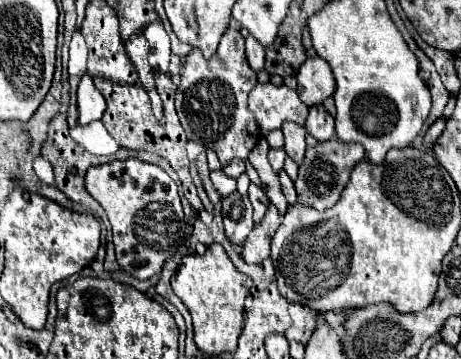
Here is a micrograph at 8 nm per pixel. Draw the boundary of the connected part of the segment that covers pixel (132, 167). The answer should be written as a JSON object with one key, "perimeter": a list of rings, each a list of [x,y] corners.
{"perimeter":[[[138,159],[96,165],[86,173],[86,189],[104,207],[114,233],[116,259],[132,277],[146,281],[160,273],[164,261],[186,241],[184,213],[176,183],[160,167]]]}

